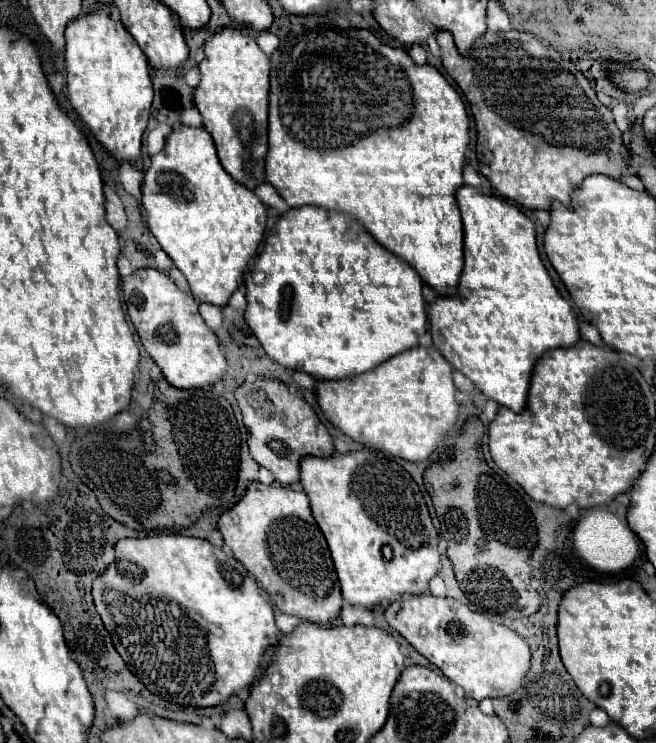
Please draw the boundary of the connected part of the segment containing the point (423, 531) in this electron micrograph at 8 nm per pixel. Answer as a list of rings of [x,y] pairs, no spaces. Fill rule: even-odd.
[[[369,448],[351,454],[333,454],[331,458],[307,456],[301,462],[301,484],[309,494],[313,518],[317,520],[333,554],[343,600],[347,604],[373,610],[379,604],[401,600],[403,594],[421,596],[429,592],[429,580],[437,576],[441,568],[441,556],[437,550],[439,534],[431,522],[419,486],[403,466],[399,466],[393,458]],[[385,546],[389,546],[393,552],[391,560],[385,560],[383,556]]]

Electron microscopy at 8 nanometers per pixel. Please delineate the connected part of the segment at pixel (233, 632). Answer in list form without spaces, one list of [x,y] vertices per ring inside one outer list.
[[[149,534],[145,538],[125,538],[119,540],[115,546],[115,562],[105,570],[103,576],[99,576],[93,582],[93,598],[95,598],[95,608],[107,628],[107,632],[111,634],[117,652],[121,654],[121,658],[125,660],[127,668],[145,684],[145,688],[151,694],[157,694],[173,704],[179,706],[195,706],[195,708],[209,708],[209,706],[219,706],[221,702],[229,700],[233,694],[237,694],[239,690],[249,690],[257,678],[259,678],[259,670],[261,670],[261,662],[263,656],[267,652],[267,648],[277,646],[281,640],[281,632],[275,624],[273,618],[273,608],[271,604],[261,596],[259,586],[255,582],[255,578],[241,566],[241,562],[237,562],[233,556],[229,556],[225,550],[213,546],[207,540],[201,538],[189,538],[189,536],[179,536],[179,534]]]

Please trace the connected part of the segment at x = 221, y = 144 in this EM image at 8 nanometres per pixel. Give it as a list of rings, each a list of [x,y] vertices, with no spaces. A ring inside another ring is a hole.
[[[223,28],[205,44],[205,58],[199,64],[201,82],[195,88],[195,108],[203,116],[203,126],[217,146],[217,154],[225,172],[249,190],[265,182],[265,154],[267,154],[267,116],[269,116],[269,56],[257,42],[235,28]]]

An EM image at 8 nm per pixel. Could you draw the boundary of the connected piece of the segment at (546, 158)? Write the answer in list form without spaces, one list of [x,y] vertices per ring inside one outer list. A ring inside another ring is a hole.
[[[517,30],[487,32],[475,42],[467,58],[455,50],[449,34],[437,34],[437,42],[447,74],[457,82],[471,104],[477,126],[479,170],[503,198],[529,210],[551,210],[553,202],[571,206],[573,190],[591,174],[603,174],[613,180],[623,180],[625,174],[631,174],[625,144],[611,110],[599,102],[587,78],[571,60],[563,60],[555,48]]]

